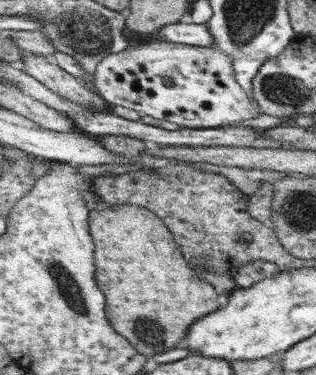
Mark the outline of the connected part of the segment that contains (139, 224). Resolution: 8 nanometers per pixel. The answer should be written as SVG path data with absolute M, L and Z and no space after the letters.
M100 203L90 212L90 235L95 238L95 278L99 278L99 290L107 294L107 318L147 358L175 348L177 342L182 344L187 326L219 306L212 284L197 278L187 268L165 226L158 215L133 203Z

